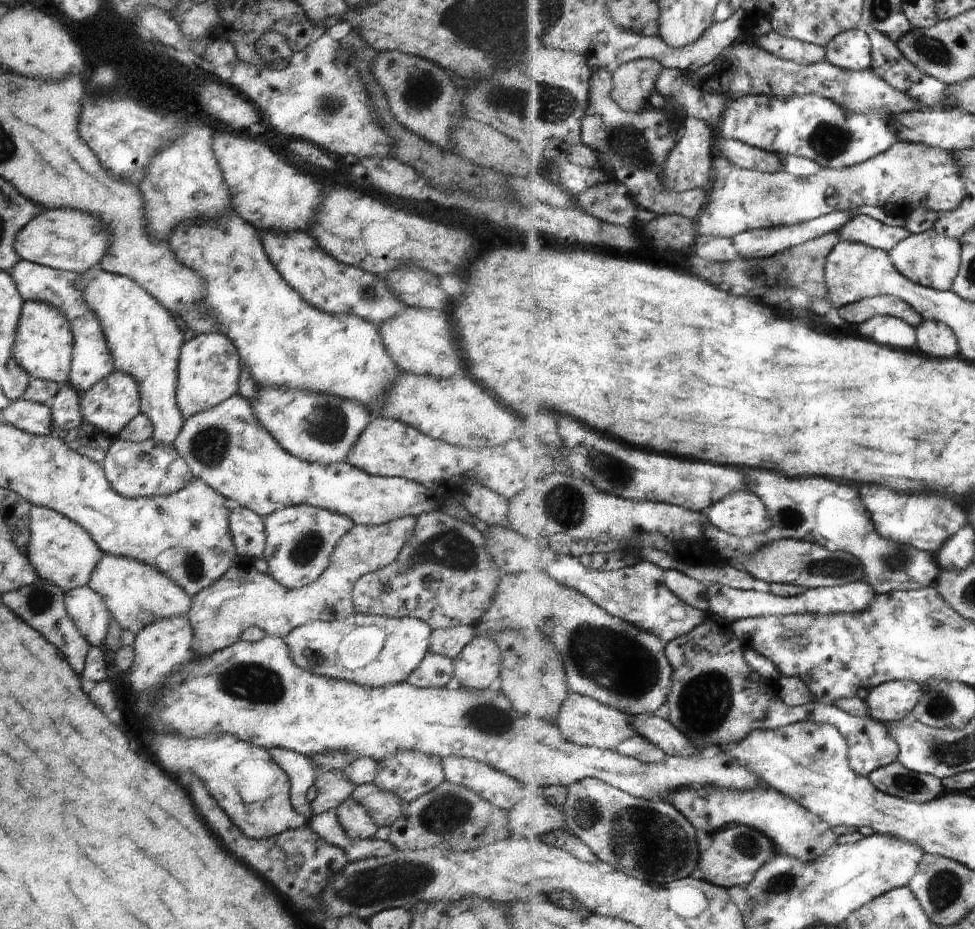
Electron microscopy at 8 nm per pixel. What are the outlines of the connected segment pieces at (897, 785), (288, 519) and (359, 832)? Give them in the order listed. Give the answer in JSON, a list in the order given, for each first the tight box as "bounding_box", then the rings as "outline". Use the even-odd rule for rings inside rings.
[{"bounding_box":[869,761,946,803],"outline":[[[899,761],[879,768],[869,777],[882,792],[909,801],[929,803],[946,793],[945,784],[941,778],[913,772]]]},{"bounding_box":[262,505,355,589],"outline":[[[292,505],[264,518],[267,536],[262,558],[267,561],[267,573],[285,589],[299,589],[314,582],[328,568],[338,541],[355,522],[350,517],[310,505]]]},{"bounding_box":[334,798,379,839],"outline":[[[348,798],[334,811],[350,838],[372,839],[379,829],[364,808],[356,804],[352,798]]]}]

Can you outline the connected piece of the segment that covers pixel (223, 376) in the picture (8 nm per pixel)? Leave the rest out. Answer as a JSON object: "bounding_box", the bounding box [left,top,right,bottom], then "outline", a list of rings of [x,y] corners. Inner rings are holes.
{"bounding_box":[176,334,241,420],"outline":[[[224,334],[195,335],[185,341],[179,356],[176,393],[178,408],[185,420],[238,394],[241,365],[238,349]]]}

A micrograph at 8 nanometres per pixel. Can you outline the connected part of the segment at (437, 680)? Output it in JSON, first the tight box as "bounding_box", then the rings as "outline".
{"bounding_box":[406,652,455,689],"outline":[[[428,652],[406,681],[419,689],[446,687],[455,683],[454,669],[453,659]]]}

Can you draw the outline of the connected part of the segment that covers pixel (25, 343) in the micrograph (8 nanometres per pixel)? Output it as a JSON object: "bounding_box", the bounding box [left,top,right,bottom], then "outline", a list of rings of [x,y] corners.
{"bounding_box":[12,301,73,383],"outline":[[[23,301],[12,345],[14,360],[32,378],[69,383],[73,334],[68,318],[57,308],[40,301]]]}

